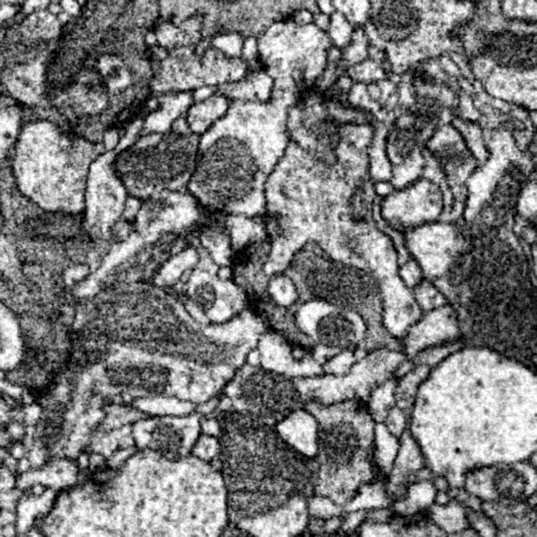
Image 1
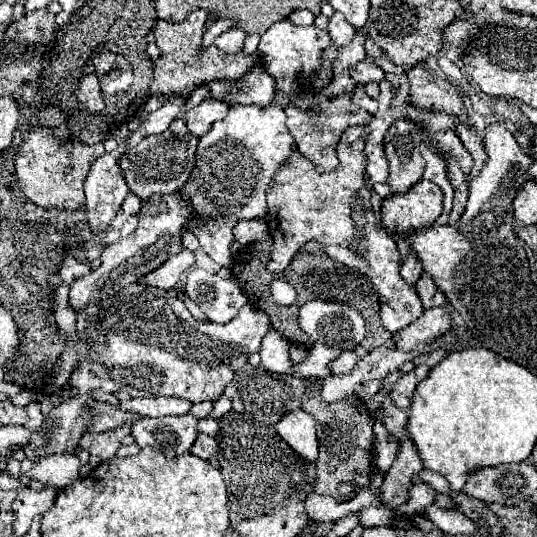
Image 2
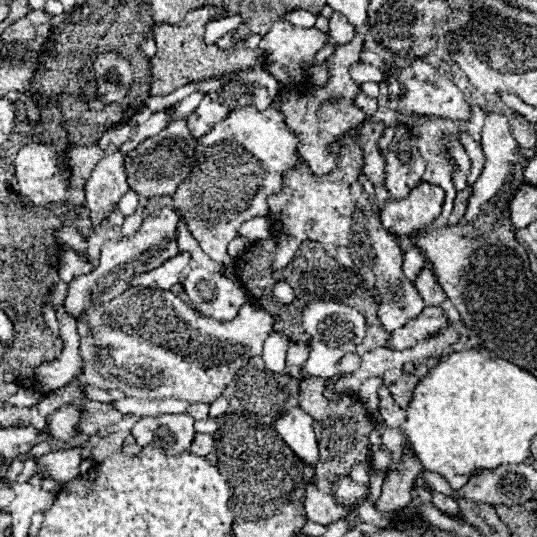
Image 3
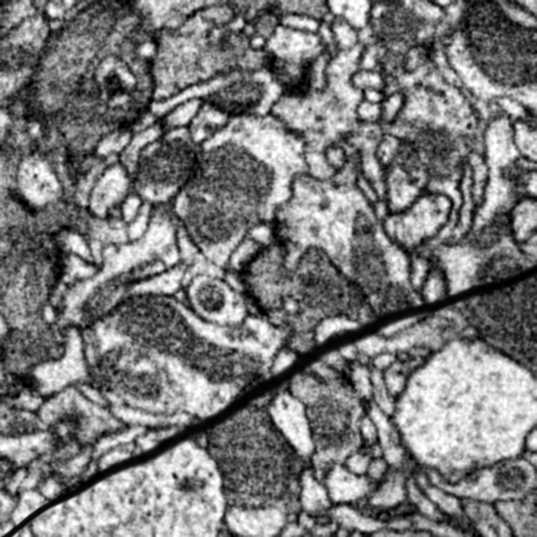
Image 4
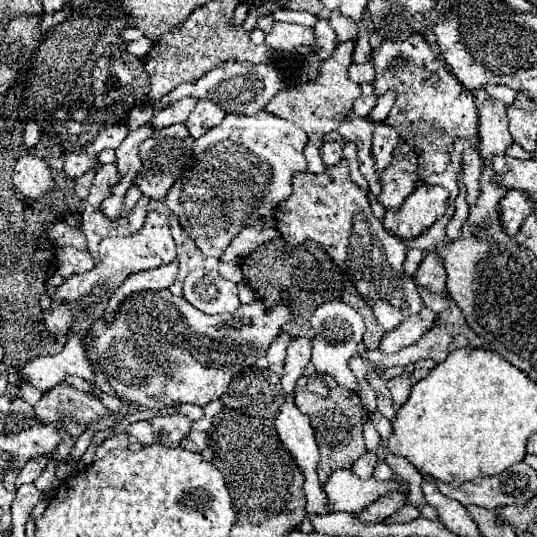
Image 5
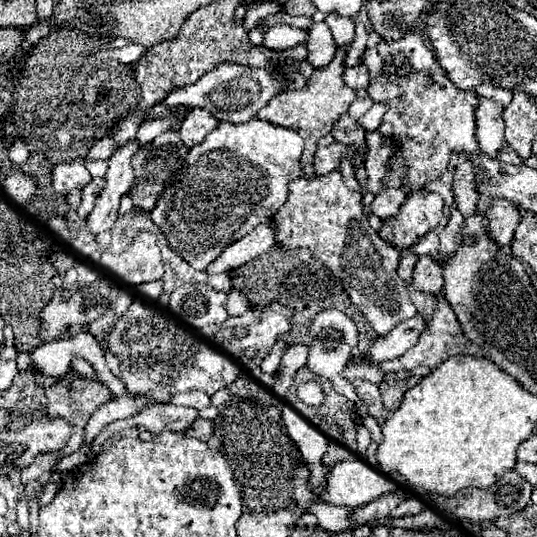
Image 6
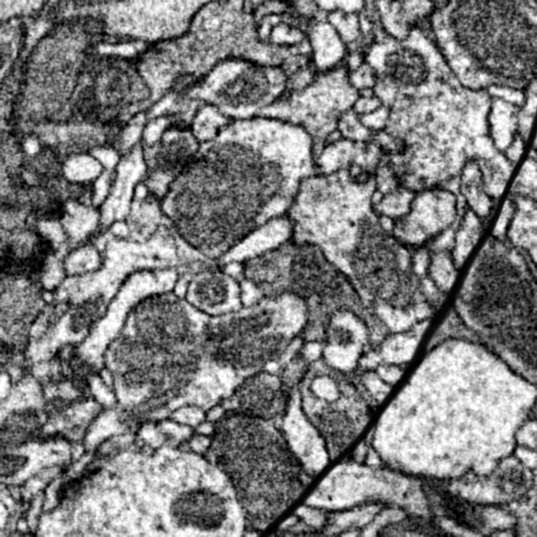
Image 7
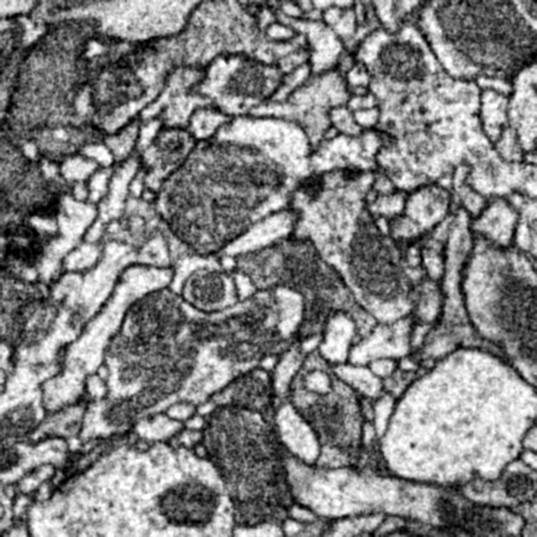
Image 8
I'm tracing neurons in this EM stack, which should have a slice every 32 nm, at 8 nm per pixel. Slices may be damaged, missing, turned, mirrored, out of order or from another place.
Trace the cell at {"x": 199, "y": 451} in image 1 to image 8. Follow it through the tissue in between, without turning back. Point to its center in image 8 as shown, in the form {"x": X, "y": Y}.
{"x": 188, "y": 439}

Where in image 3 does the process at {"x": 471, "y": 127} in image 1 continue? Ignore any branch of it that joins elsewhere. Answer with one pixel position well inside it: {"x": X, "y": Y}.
{"x": 478, "y": 160}

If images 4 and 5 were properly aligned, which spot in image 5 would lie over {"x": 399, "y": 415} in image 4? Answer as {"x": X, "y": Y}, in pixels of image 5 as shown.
{"x": 403, "y": 424}

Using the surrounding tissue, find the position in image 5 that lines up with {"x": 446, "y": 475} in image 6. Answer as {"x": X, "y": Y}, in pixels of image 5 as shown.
{"x": 454, "y": 465}

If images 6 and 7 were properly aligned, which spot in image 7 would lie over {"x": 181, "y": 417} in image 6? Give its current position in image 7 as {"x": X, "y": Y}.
{"x": 180, "y": 433}

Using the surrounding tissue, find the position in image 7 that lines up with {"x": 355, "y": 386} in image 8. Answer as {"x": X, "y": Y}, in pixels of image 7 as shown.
{"x": 364, "y": 392}

